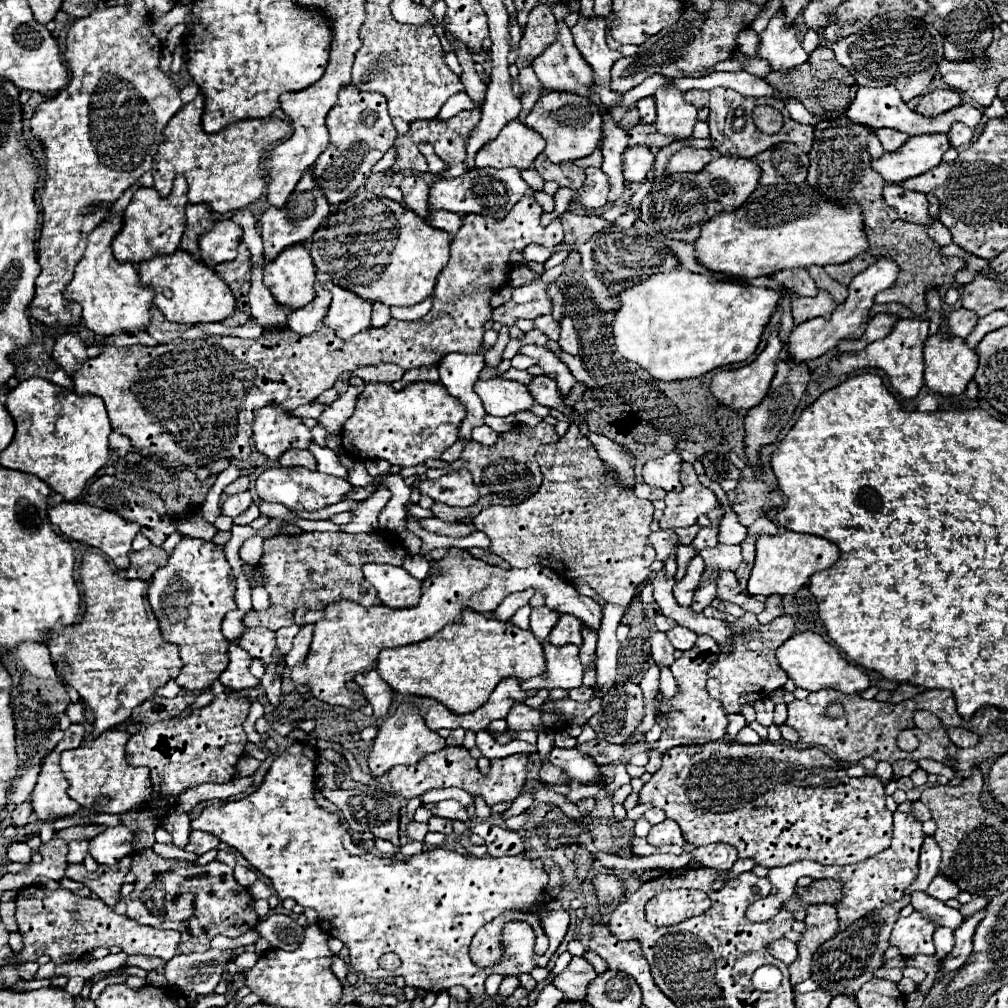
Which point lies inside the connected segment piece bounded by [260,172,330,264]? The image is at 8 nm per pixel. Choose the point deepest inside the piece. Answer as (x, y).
(306, 209)

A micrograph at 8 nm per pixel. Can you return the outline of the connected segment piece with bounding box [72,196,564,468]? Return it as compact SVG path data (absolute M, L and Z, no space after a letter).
M532 196L520 198L502 220L482 214L464 214L462 226L450 242L450 260L438 276L432 296L432 310L420 320L404 322L390 318L386 326L370 326L350 340L340 340L338 336L334 336L332 328L320 326L314 334L308 336L298 336L296 332L284 328L278 332L264 332L258 340L244 340L236 336L208 336L202 340L182 340L162 346L122 348L110 344L100 356L84 360L82 366L72 374L74 392L100 396L106 404L112 428L128 436L134 448L146 448L152 454L164 456L170 468L174 468L176 460L186 468L192 464L210 466L218 458L246 460L252 452L250 438L254 414L266 404L280 404L286 410L294 410L300 404L316 400L318 394L332 388L342 372L352 372L358 366L394 362L400 368L410 370L416 366L438 364L450 352L476 352L482 346L484 324L490 320L494 310L490 306L490 298L510 280L510 254L522 252L528 244L554 248L562 242L564 232L560 218L556 216L548 226L542 226L542 214L542 206Z

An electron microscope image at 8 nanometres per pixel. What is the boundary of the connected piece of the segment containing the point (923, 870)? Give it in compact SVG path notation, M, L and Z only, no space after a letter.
M924 836L924 844L922 844L922 850L920 850L920 874L918 874L916 882L906 888L906 894L928 888L932 878L938 874L940 854L942 854L942 850L938 848L934 836Z

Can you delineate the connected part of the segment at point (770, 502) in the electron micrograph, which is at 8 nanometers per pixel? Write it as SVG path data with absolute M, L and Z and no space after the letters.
M744 476L738 486L728 492L728 502L738 514L740 524L748 528L756 518L762 516L762 508L782 506L782 496L766 486L762 480L754 476Z

